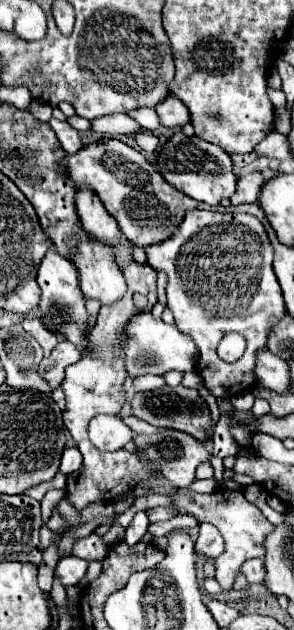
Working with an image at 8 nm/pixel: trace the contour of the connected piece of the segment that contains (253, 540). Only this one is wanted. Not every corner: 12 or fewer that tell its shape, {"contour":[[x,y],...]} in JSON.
{"contour":[[241,491],[177,493],[173,505],[225,539],[215,579],[231,589],[265,557],[275,525]]}

